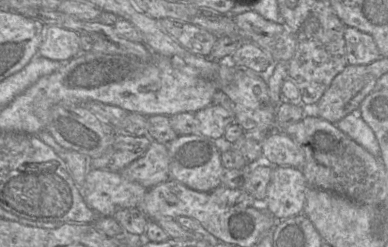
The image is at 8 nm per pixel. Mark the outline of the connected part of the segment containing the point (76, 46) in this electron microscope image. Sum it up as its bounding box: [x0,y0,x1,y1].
[38,25,81,62]

